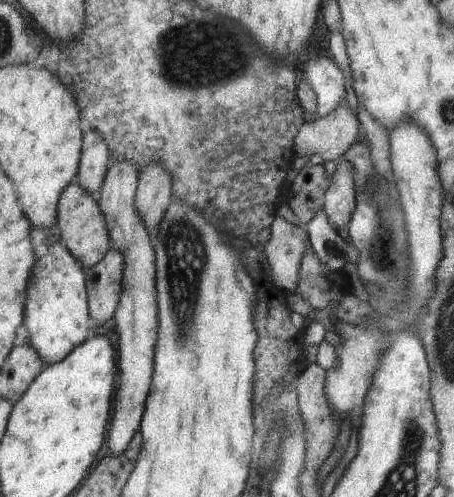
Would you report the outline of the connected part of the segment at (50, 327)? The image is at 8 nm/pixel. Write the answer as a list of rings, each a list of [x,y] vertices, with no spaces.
[[[64,242],[48,246],[47,256],[35,262],[26,288],[23,325],[29,330],[28,343],[38,352],[45,366],[61,362],[69,352],[84,344],[92,326],[84,269],[67,251]]]

